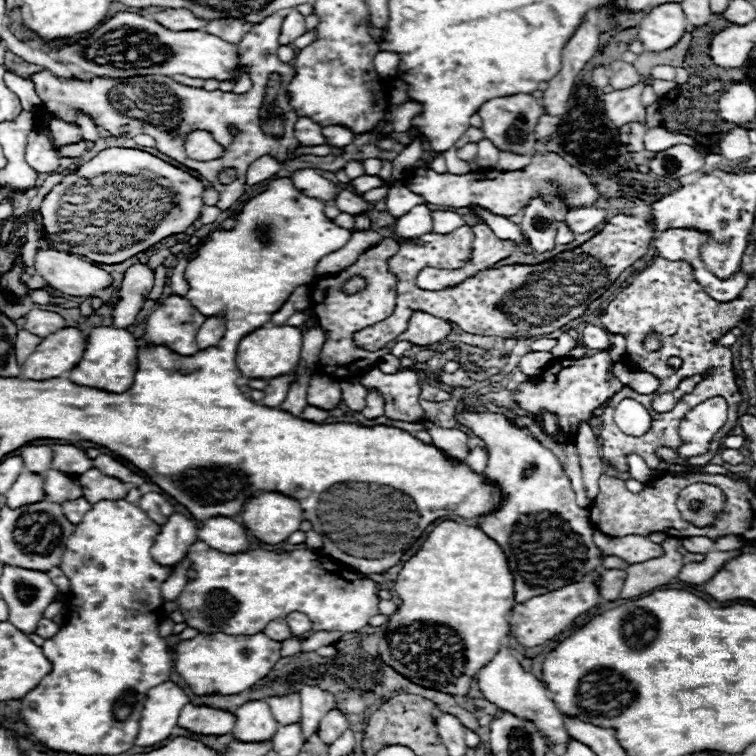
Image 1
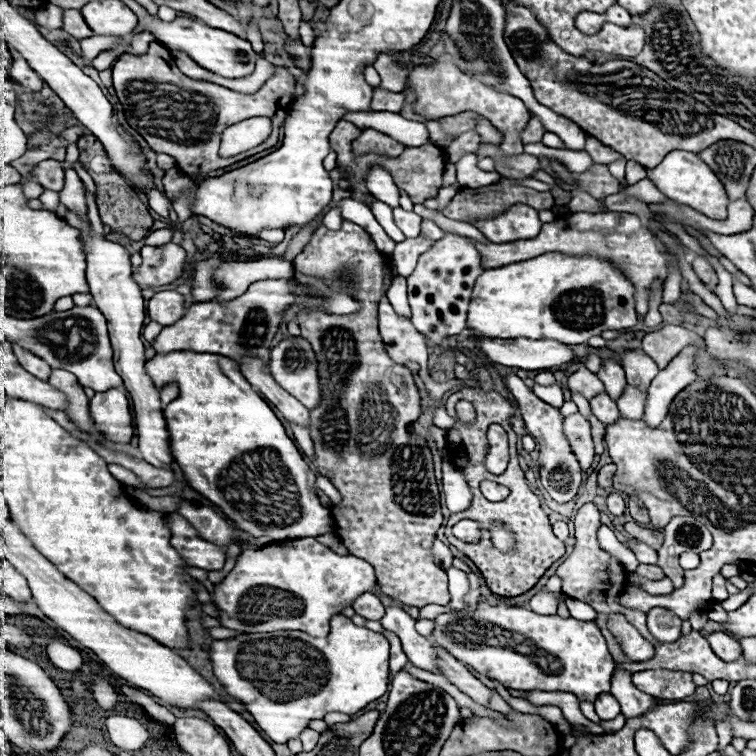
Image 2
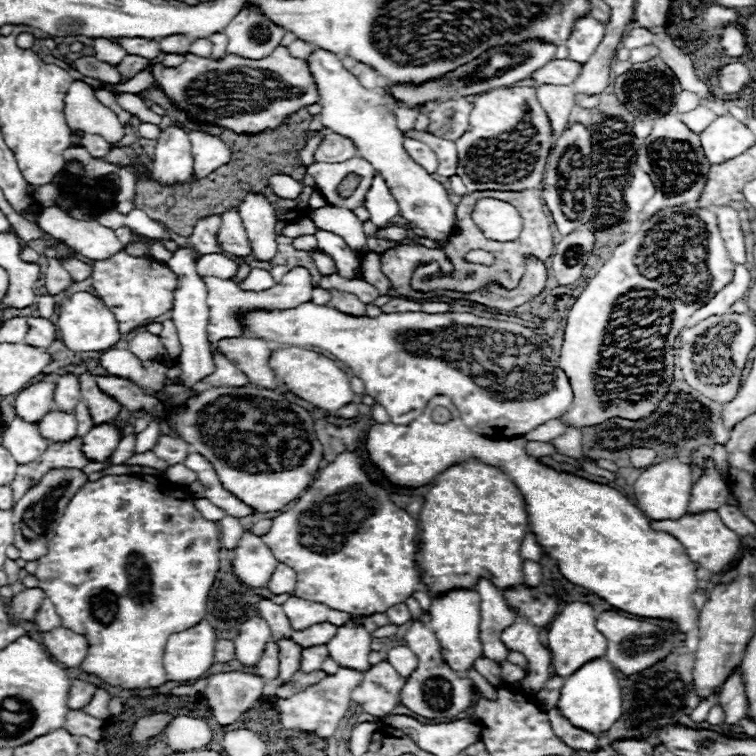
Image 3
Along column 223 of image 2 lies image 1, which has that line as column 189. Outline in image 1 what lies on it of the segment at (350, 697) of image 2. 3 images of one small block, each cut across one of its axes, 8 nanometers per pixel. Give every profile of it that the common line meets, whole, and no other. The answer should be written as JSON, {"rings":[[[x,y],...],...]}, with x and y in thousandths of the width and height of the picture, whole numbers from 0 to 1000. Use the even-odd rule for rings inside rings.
{"rings":[[[349,836],[333,841],[304,841],[304,839],[262,839],[254,847],[241,847],[230,860],[233,889],[246,905],[265,921],[270,918],[315,918],[336,907],[370,870],[373,852],[357,847]]]}

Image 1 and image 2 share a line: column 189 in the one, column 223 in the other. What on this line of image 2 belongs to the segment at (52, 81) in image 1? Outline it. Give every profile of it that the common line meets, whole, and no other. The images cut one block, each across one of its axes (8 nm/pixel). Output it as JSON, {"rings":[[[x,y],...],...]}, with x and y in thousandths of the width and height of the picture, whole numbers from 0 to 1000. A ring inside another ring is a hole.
{"rings":[[[201,56],[193,71],[161,71],[148,87],[151,116],[167,148],[169,164],[188,177],[188,183],[204,201],[230,206],[235,222],[246,230],[275,230],[278,225],[299,222],[339,201],[360,196],[368,188],[368,169],[373,167],[381,151],[378,140],[386,138],[392,122],[392,103],[376,87],[365,87],[362,101],[357,101],[341,122],[317,124],[280,108],[254,106],[243,101],[230,85],[228,74],[222,71],[222,77],[214,77],[214,69],[220,69],[217,61]],[[333,153],[354,153],[360,159],[360,177],[352,190],[344,190],[336,198],[310,209],[288,206],[294,175],[302,167]]]}

